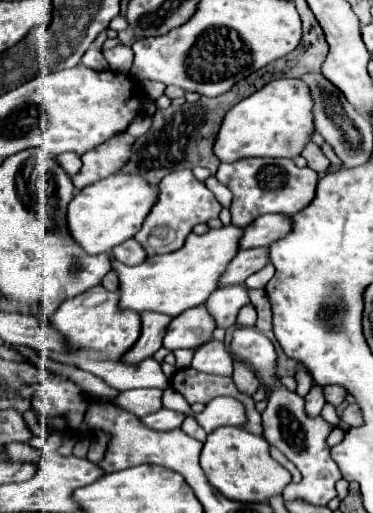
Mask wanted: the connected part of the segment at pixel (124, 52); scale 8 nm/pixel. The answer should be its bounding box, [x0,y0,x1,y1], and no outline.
[104,45,132,71]

